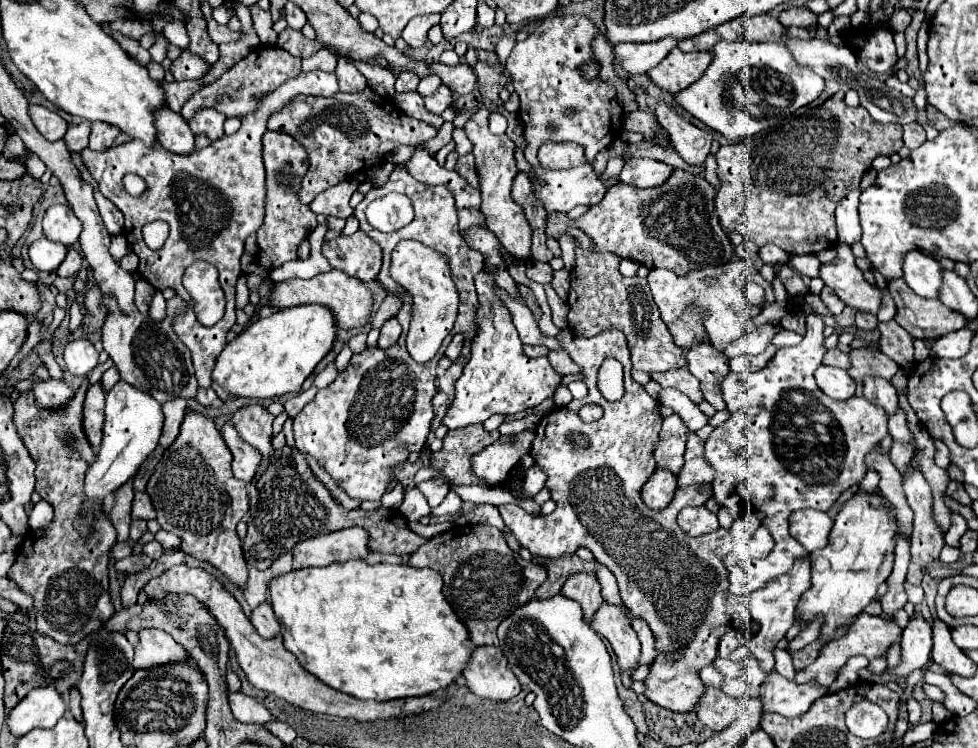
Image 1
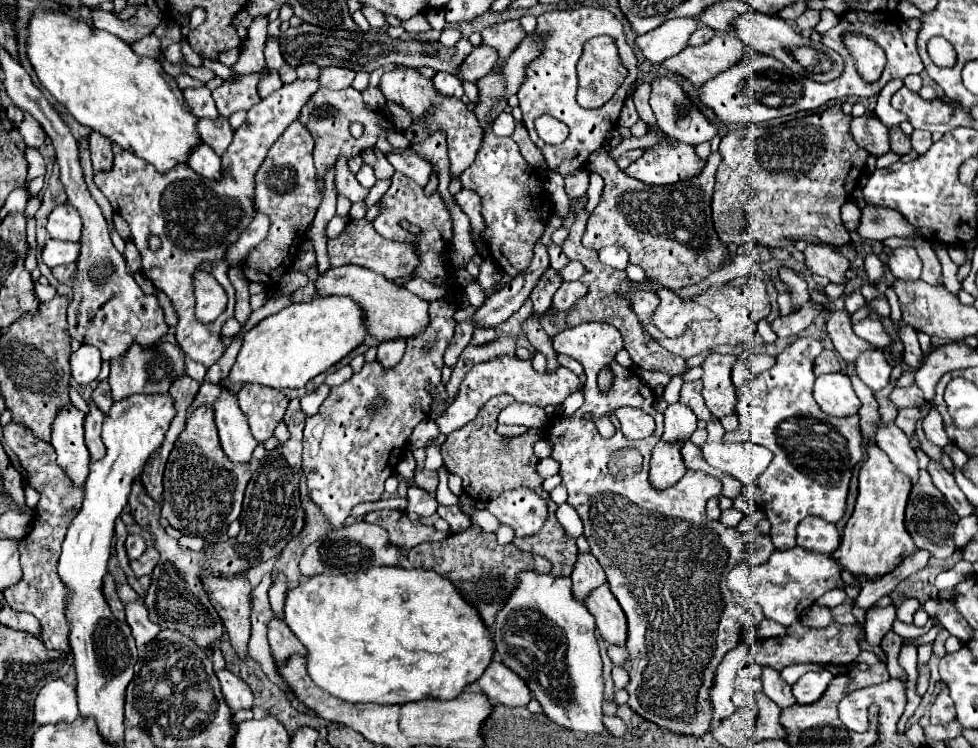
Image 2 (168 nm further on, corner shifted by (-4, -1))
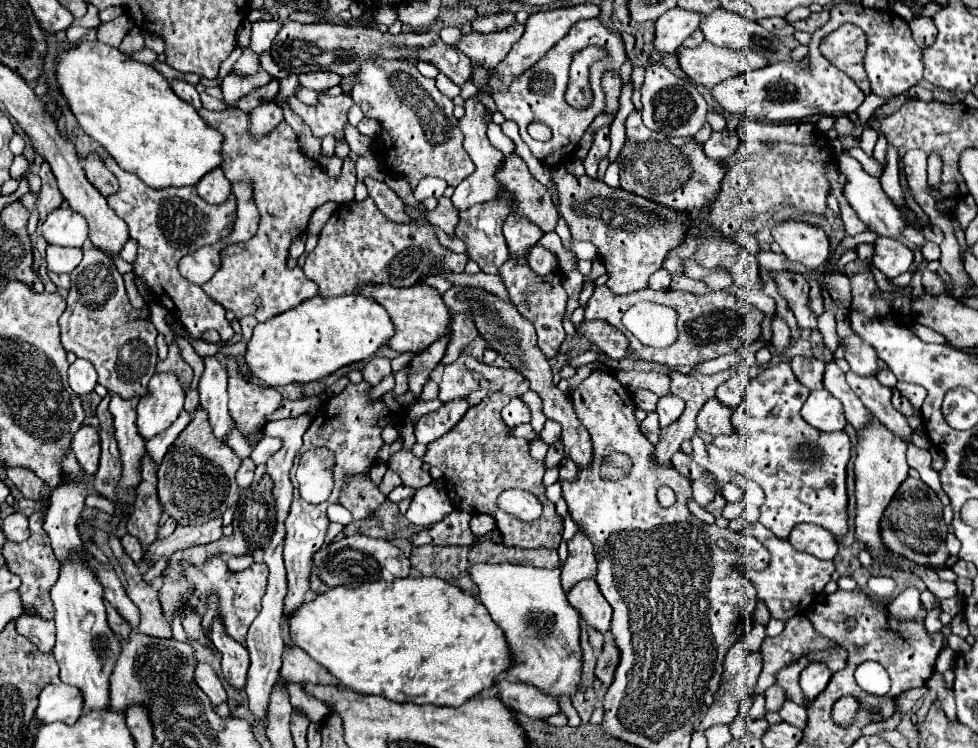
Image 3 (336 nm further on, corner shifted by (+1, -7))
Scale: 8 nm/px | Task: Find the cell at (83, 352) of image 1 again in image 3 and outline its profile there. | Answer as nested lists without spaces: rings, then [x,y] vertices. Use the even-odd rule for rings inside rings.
[[[77,358],[71,366],[69,366],[69,386],[75,390],[75,394],[89,394],[93,392],[97,384],[97,376],[95,376],[95,368],[89,360]]]

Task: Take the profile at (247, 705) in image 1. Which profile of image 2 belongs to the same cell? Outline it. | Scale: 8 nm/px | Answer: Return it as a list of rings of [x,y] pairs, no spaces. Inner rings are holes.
[[[216,670],[216,676],[220,680],[224,700],[232,712],[252,708],[252,692],[242,678],[232,674],[230,670]]]

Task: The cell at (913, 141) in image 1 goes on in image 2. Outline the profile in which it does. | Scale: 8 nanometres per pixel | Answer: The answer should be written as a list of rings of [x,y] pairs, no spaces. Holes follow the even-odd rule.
[[[914,130],[912,136],[910,136],[910,140],[912,140],[912,148],[914,148],[918,154],[928,152],[928,148],[932,146],[932,134],[928,134],[928,132]]]

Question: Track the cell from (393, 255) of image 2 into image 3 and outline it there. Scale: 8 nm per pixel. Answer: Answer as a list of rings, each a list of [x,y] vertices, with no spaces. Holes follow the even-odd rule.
[[[371,198],[363,202],[341,204],[319,234],[317,248],[307,256],[303,272],[319,286],[323,296],[351,294],[359,284],[377,282],[397,288],[415,286],[433,274],[435,268],[451,268],[463,272],[465,254],[455,254],[443,248],[433,228],[419,224],[397,224],[385,218]]]

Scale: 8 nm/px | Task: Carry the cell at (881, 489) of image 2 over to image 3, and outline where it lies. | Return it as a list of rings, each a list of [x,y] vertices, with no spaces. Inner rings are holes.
[[[873,420],[865,430],[857,432],[859,440],[857,440],[857,460],[855,460],[855,498],[857,498],[857,516],[855,516],[855,538],[861,542],[861,546],[865,546],[865,550],[873,556],[879,558],[885,566],[901,570],[901,572],[911,572],[915,576],[919,576],[925,586],[939,598],[951,598],[957,596],[957,586],[955,582],[945,582],[941,580],[933,570],[919,566],[911,560],[905,560],[903,556],[887,550],[887,546],[883,544],[883,540],[879,538],[879,520],[883,518],[883,510],[887,508],[887,502],[893,500],[895,492],[899,490],[899,484],[903,484],[903,480],[909,476],[909,464],[905,460],[905,450],[907,444],[893,436],[879,420]]]

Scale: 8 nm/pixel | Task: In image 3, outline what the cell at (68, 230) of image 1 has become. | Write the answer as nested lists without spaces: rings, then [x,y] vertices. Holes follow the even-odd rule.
[[[61,206],[47,216],[41,226],[41,232],[47,244],[81,248],[87,240],[87,222],[75,210]]]

